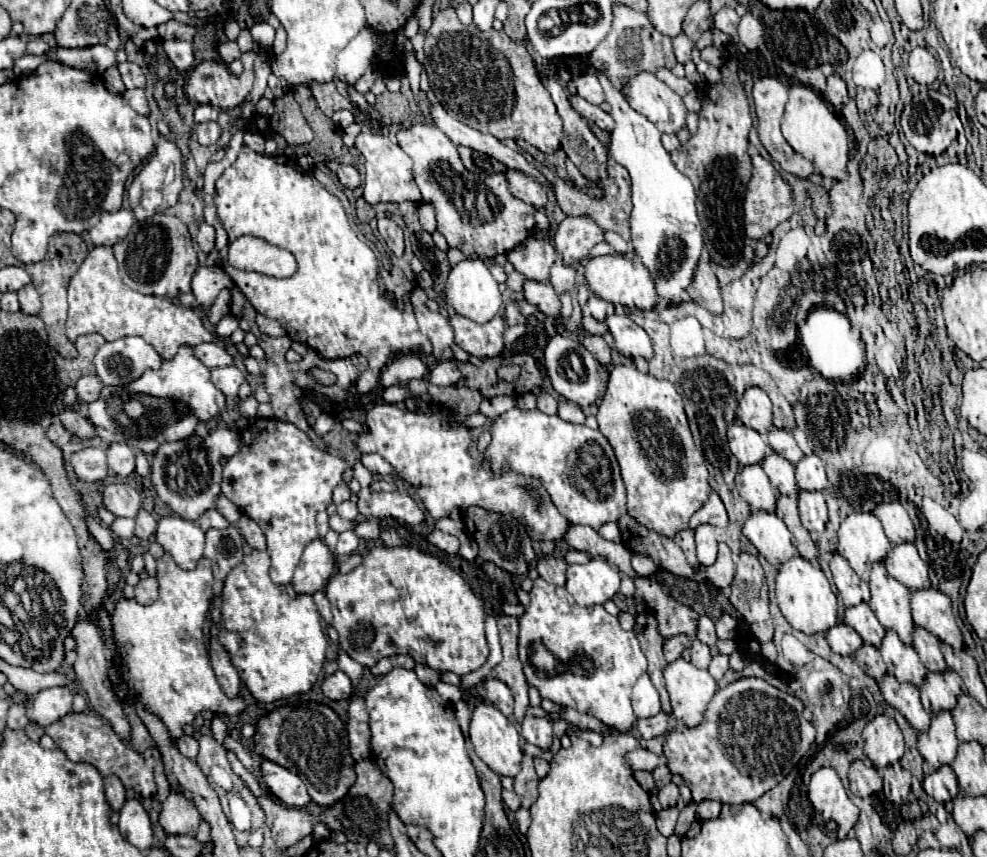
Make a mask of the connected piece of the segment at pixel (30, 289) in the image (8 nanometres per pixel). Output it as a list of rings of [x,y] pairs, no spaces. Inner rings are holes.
[[[33,284],[21,288],[21,290],[17,292],[17,296],[19,296],[21,312],[25,312],[25,314],[39,314],[39,310],[41,310],[41,300],[39,300],[39,294],[37,294],[37,290],[35,290]]]

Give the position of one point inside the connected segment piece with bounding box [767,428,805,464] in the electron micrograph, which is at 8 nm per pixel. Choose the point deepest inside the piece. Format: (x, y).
(779, 441)

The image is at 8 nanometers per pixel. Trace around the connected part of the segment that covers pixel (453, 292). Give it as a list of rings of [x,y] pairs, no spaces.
[[[463,260],[457,266],[453,266],[449,272],[449,280],[445,286],[445,302],[457,314],[461,314],[477,324],[485,324],[501,310],[503,298],[499,292],[499,284],[493,280],[489,268],[481,260]]]

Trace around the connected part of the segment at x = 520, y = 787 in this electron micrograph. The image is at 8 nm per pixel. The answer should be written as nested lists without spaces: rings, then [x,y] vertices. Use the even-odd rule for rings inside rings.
[[[525,756],[521,772],[515,776],[515,792],[521,798],[521,808],[529,808],[537,800],[537,782],[539,776],[535,774],[533,758]]]

